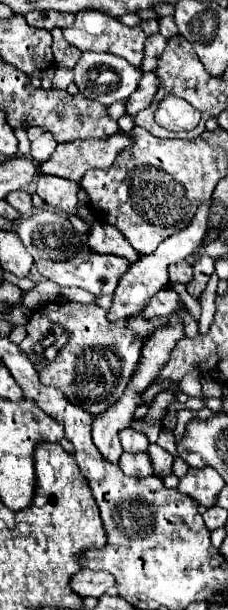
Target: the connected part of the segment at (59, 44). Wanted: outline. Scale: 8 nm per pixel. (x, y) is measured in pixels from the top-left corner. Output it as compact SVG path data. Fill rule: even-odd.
M59 27L51 29L51 35L53 35L53 45L51 47L53 47L55 65L61 67L61 69L73 69L75 63L79 61L79 57L81 57L81 51L65 41L65 37L63 37Z

